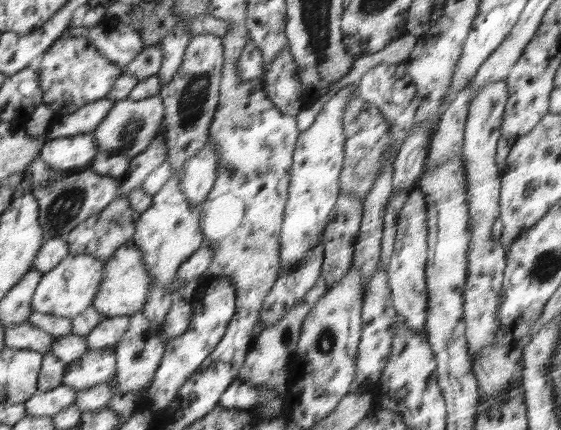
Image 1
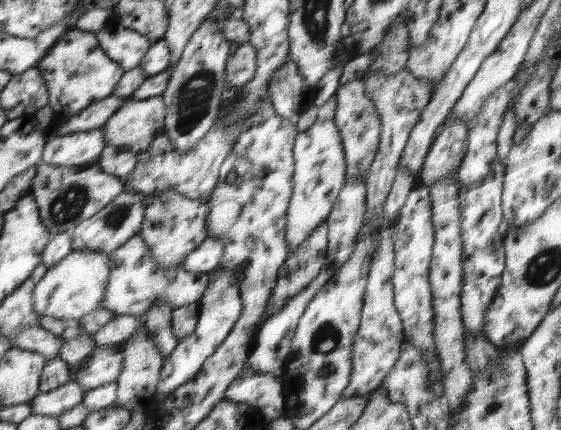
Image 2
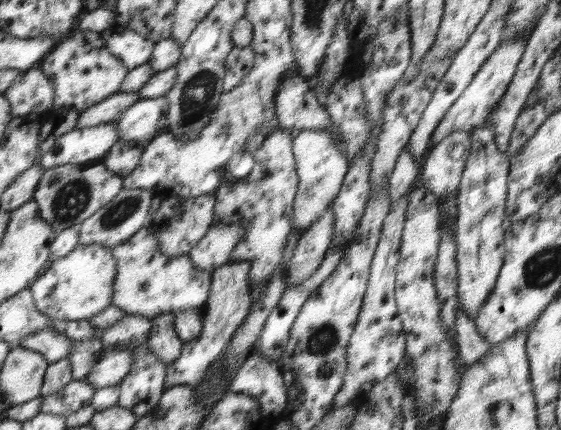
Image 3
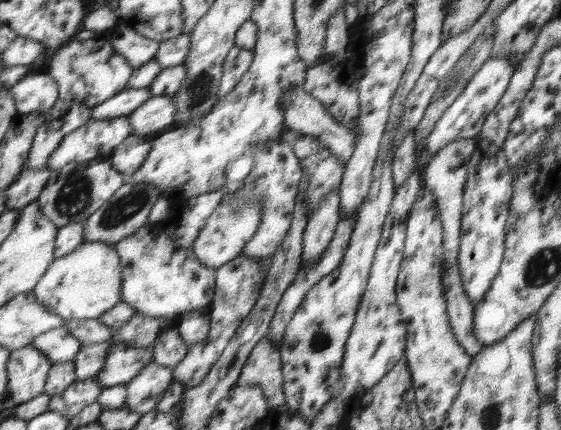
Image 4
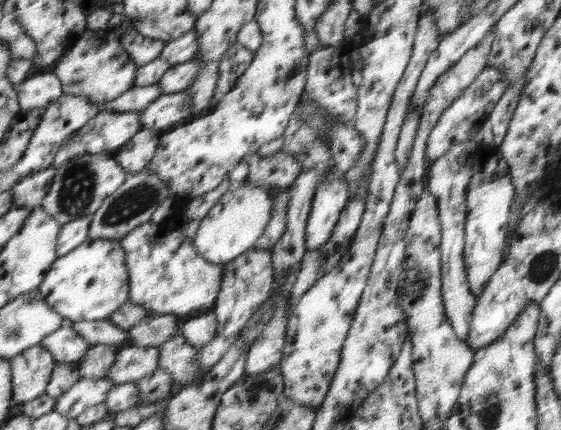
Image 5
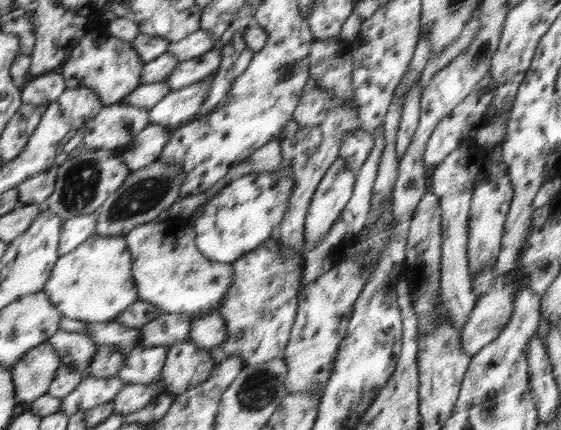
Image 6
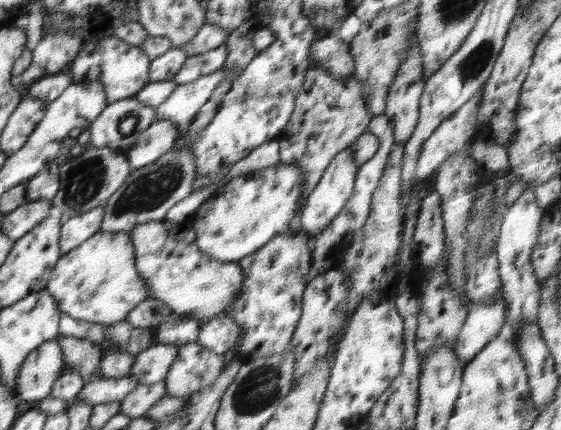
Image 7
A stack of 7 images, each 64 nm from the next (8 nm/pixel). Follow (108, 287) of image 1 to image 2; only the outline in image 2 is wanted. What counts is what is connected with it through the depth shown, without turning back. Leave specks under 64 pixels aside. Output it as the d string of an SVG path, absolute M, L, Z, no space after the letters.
M142 234L128 241L111 256L114 260L113 274L104 306L120 315L146 315L160 303L170 303L174 310L176 307L200 304L205 298L209 280L212 278L209 272L201 274L190 272L185 267L186 261L177 266L161 266L153 257L153 252Z

